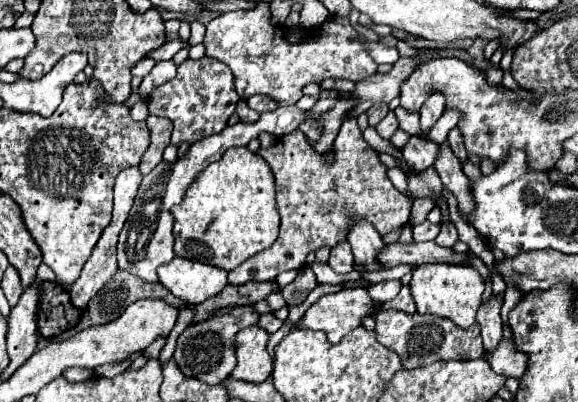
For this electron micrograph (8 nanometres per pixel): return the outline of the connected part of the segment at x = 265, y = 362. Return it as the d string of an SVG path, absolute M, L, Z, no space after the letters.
M259 325L247 327L237 333L237 367L233 379L263 383L273 369L273 359L267 353L267 331Z

